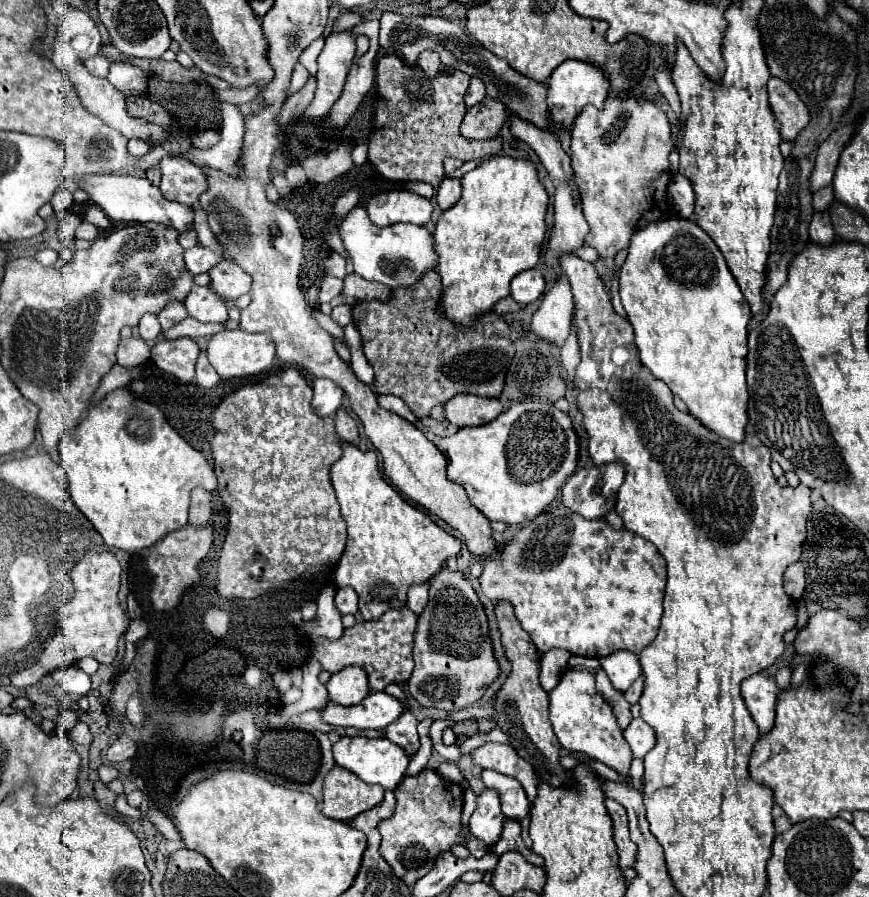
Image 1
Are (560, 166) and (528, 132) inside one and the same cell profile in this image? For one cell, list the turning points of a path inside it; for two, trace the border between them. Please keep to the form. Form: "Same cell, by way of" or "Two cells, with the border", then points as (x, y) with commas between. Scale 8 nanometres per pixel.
Same cell, by way of (543, 149)

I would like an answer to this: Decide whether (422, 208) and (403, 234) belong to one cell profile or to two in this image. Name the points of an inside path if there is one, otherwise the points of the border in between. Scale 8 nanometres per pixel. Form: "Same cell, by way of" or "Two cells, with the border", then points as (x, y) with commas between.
Two cells, with the border (363, 204), (372, 223), (378, 227), (387, 227), (396, 223), (428, 226)

